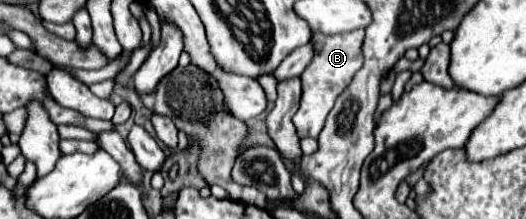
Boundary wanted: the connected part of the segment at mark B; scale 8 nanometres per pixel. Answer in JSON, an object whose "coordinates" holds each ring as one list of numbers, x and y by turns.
{"coordinates":[[353,30,353,32,345,32,345,34,333,34,333,36,313,34,315,56,313,56,311,64,305,68,305,72,301,74,301,80,303,80,301,108,293,116,293,124,297,128,299,138,303,138,303,136,317,138,319,136,319,132,325,124,325,118,327,118,329,110,333,108,335,98,343,92,343,88,351,82,351,78,363,64,363,54,361,54,363,36,365,36,363,30]]}

